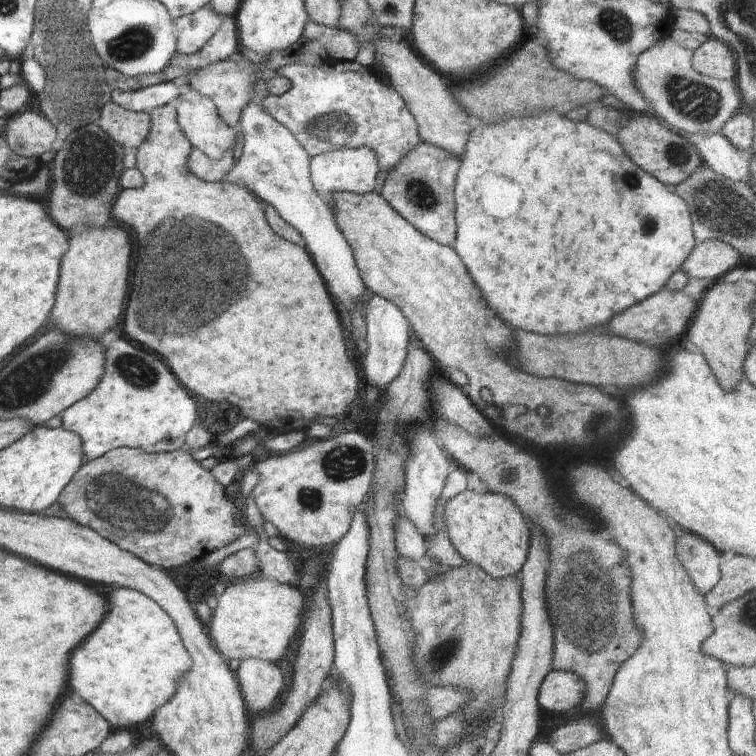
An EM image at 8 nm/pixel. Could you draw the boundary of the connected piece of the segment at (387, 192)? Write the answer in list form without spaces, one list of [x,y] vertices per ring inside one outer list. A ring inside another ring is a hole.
[[[420,141],[386,176],[381,195],[400,216],[424,236],[441,245],[452,245],[457,233],[454,187],[461,158],[439,146]]]

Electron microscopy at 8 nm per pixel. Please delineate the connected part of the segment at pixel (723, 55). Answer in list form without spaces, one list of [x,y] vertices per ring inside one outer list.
[[[713,36],[693,51],[691,66],[698,74],[726,82],[733,82],[737,71],[729,46]]]

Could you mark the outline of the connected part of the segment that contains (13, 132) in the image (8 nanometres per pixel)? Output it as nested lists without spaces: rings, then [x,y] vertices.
[[[33,107],[7,118],[2,136],[17,155],[40,157],[57,140],[57,130],[37,107]]]

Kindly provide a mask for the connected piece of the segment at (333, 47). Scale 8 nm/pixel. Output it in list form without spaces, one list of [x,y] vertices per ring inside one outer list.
[[[312,21],[305,24],[303,35],[324,45],[332,61],[354,61],[360,44],[358,39],[344,29],[332,28]]]

